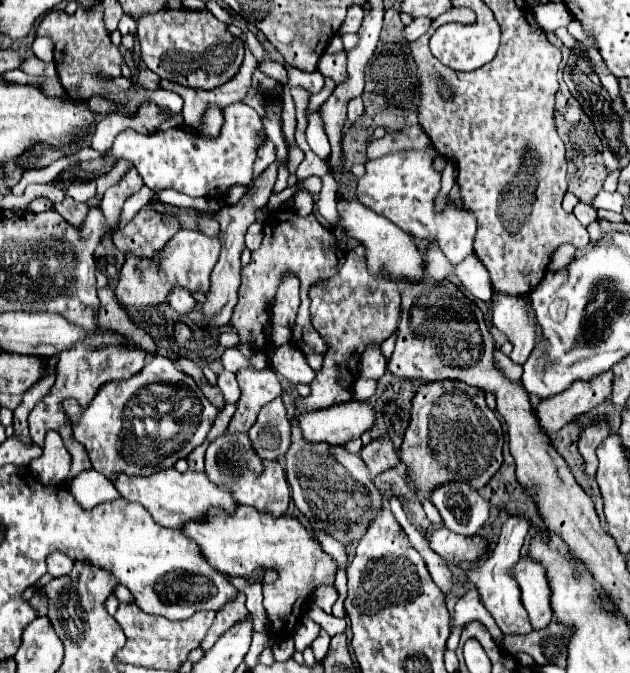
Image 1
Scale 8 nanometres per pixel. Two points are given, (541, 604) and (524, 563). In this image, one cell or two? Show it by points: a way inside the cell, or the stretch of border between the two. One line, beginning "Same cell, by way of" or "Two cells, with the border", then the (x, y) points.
Same cell, by way of (529, 568)

